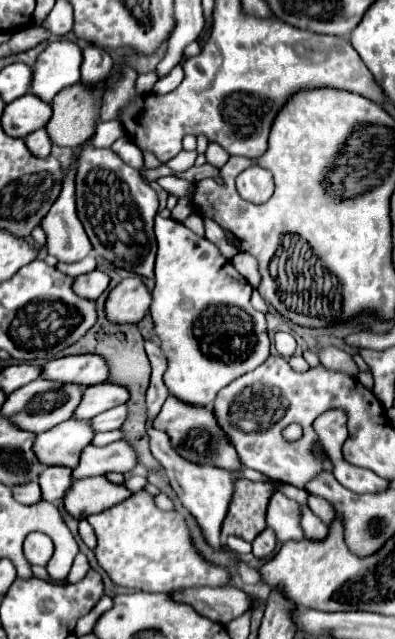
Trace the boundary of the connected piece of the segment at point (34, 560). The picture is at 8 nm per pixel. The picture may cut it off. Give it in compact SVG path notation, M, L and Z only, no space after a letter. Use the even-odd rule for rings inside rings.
M32 532L26 536L24 540L24 556L30 564L38 564L38 566L46 566L48 560L52 558L54 552L54 544L52 540L42 534L42 532Z

